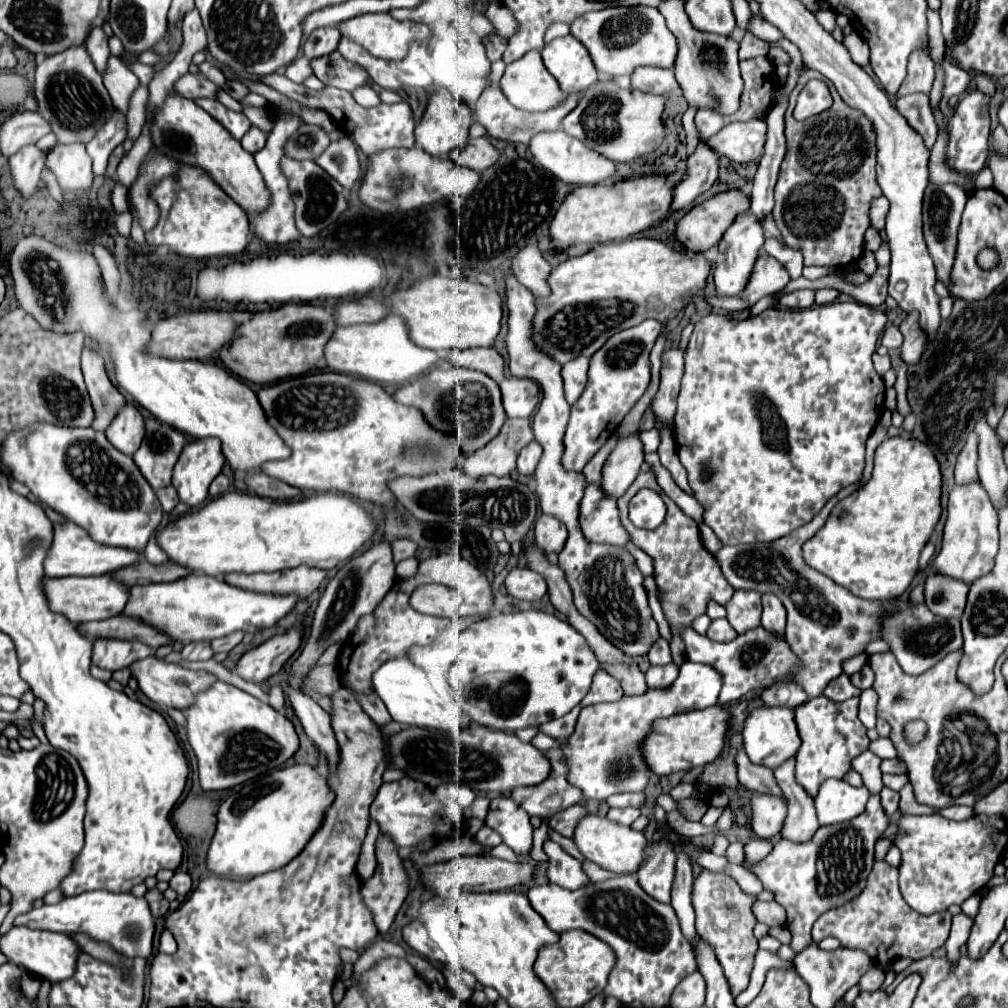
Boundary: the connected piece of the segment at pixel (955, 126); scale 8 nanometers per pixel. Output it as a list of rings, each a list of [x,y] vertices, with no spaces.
[[[976,87],[966,94],[966,99],[960,99],[958,107],[954,109],[952,119],[948,121],[948,127],[950,127],[948,165],[952,169],[968,171],[976,175],[986,165],[990,153],[989,137],[991,134],[990,116],[987,112],[989,103],[990,99]]]

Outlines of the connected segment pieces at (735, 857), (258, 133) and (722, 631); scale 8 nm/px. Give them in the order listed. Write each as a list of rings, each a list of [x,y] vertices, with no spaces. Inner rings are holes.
[[[732,843],[728,849],[726,849],[726,859],[730,863],[736,863],[736,865],[744,865],[746,863],[746,853],[744,853],[744,847],[740,843]]]
[[[252,125],[252,127],[248,129],[248,133],[242,137],[242,147],[244,147],[246,151],[250,151],[250,153],[256,153],[256,151],[260,151],[260,149],[264,147],[266,139],[268,139],[268,135],[266,135],[262,129],[258,129],[258,127]]]
[[[716,619],[716,621],[710,623],[706,635],[714,641],[732,641],[738,633],[730,627],[730,623],[726,619]]]

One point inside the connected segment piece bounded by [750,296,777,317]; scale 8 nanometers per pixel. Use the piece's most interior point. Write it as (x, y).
(766, 302)

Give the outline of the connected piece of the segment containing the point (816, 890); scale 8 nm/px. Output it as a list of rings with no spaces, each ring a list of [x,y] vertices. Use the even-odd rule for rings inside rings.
[[[872,793],[866,811],[856,819],[818,827],[814,837],[806,843],[778,839],[774,849],[762,861],[748,865],[748,871],[754,873],[762,881],[764,889],[774,893],[774,901],[786,909],[786,921],[792,933],[790,947],[796,955],[812,943],[812,925],[824,911],[840,907],[862,893],[866,877],[874,865],[874,843],[888,823],[890,819],[884,813],[880,795]]]

